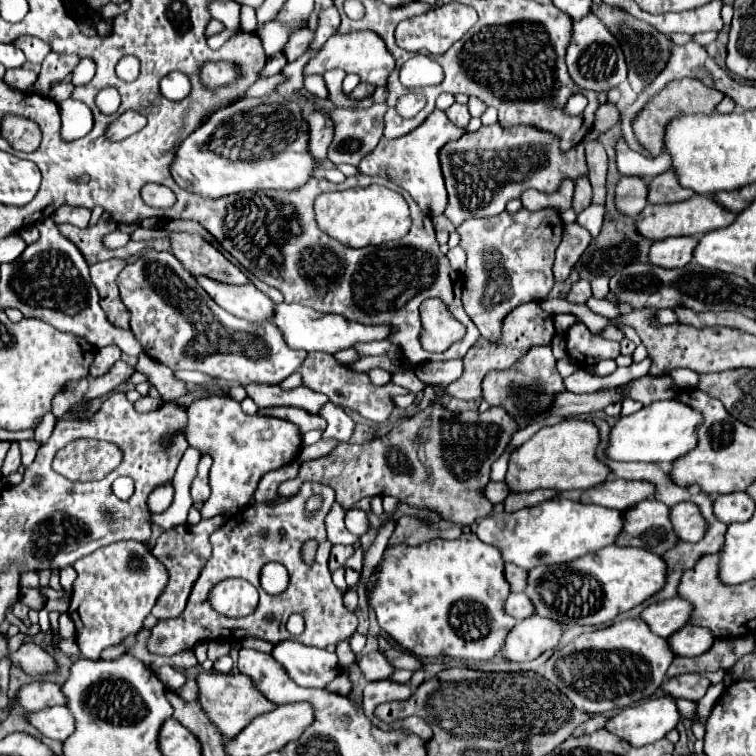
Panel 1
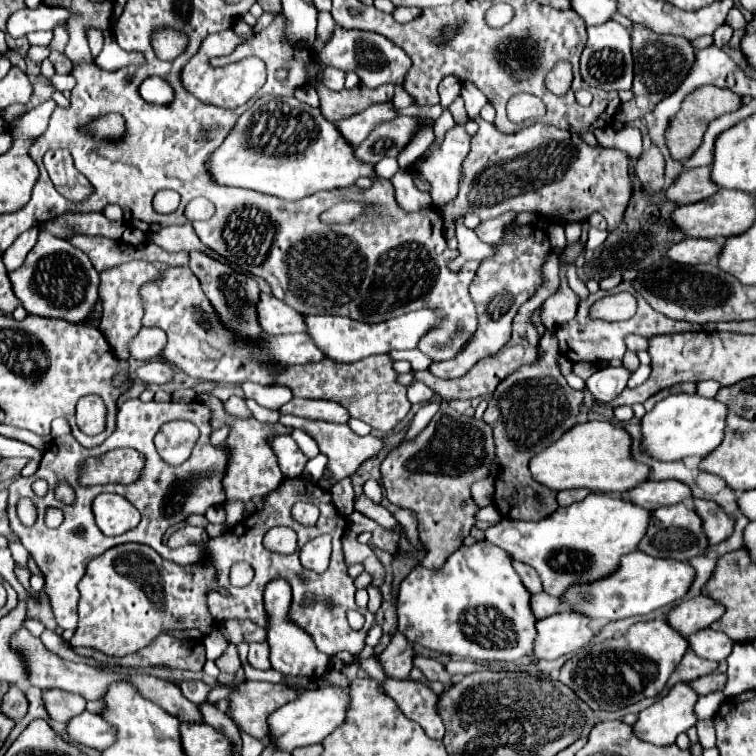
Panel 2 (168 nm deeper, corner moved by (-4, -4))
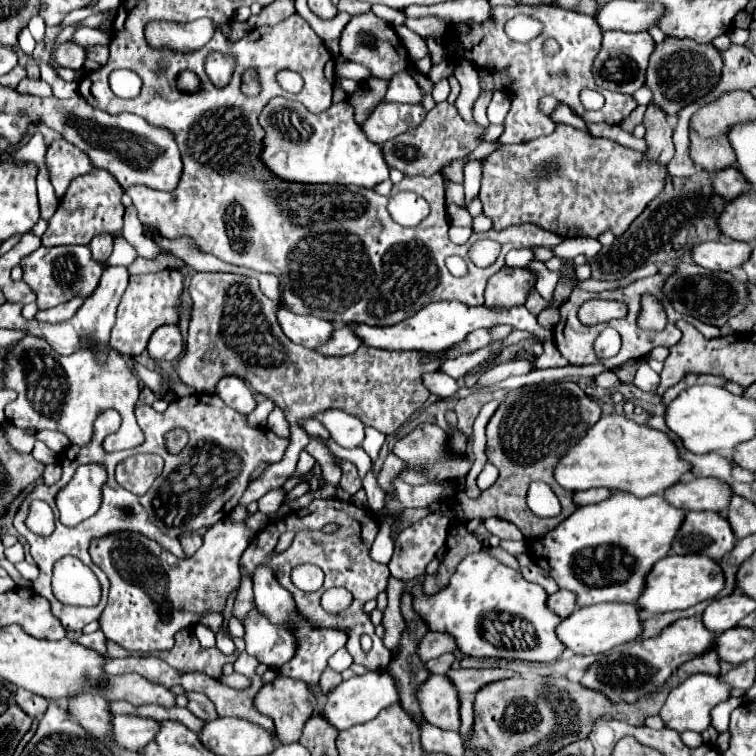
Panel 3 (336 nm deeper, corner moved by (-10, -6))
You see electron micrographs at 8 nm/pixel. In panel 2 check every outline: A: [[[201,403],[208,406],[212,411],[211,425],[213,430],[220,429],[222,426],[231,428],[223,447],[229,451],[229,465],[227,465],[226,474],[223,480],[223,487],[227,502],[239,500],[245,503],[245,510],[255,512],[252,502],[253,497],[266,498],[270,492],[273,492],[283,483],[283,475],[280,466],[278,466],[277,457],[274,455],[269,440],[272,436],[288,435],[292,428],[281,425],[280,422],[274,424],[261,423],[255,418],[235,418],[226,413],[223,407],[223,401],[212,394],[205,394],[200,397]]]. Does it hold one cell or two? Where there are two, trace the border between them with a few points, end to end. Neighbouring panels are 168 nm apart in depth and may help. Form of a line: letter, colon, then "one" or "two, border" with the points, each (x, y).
A: one

